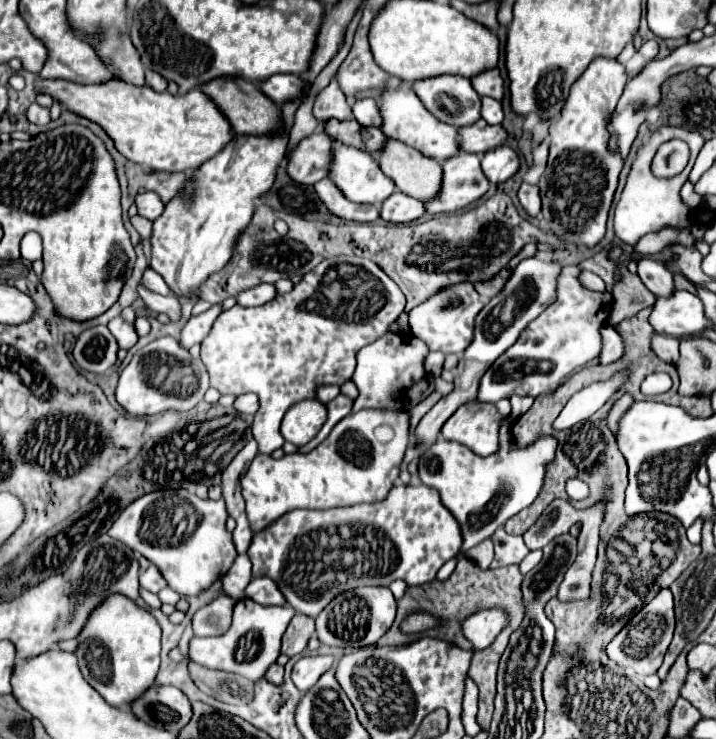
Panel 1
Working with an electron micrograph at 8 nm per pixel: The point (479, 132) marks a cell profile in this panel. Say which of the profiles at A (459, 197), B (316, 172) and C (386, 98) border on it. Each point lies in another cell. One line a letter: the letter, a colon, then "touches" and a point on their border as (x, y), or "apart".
A: touches (470, 152)
B: apart
C: touches (457, 139)

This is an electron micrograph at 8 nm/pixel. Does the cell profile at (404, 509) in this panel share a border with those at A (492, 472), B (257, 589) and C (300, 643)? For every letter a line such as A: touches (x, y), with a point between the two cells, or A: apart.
A: touches (449, 512)
B: touches (276, 583)
C: touches (305, 614)

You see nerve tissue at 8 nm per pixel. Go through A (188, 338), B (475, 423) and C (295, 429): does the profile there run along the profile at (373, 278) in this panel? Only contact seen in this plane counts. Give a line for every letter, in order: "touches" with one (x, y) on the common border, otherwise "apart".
A: touches (211, 327)
B: apart
C: touches (285, 413)

